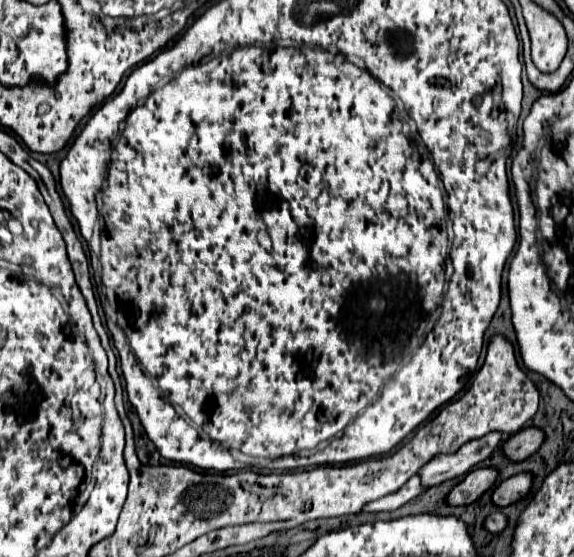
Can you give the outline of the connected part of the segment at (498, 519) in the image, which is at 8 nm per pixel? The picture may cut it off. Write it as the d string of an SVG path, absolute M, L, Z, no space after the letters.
M496 512L496 514L490 514L486 520L484 520L484 528L488 532L502 532L506 528L506 516Z

